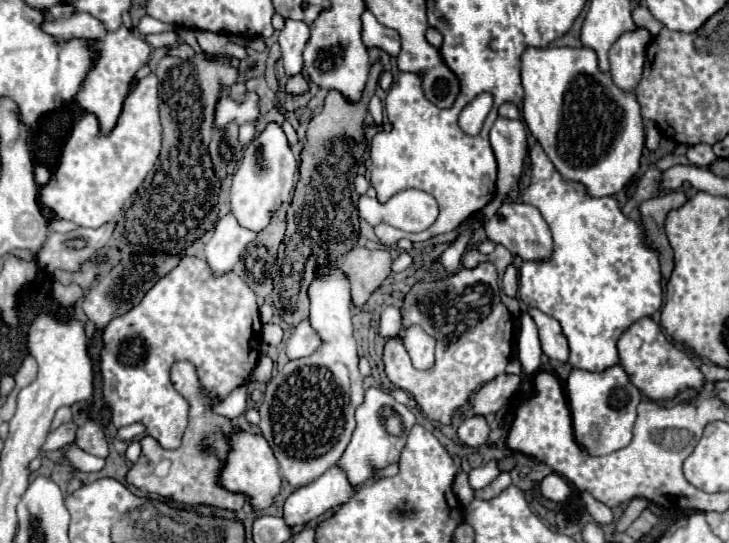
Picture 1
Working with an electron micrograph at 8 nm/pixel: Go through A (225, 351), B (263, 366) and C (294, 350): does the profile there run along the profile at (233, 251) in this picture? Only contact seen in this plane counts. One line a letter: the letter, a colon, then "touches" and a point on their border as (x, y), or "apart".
A: touches (211, 271)
B: apart
C: apart

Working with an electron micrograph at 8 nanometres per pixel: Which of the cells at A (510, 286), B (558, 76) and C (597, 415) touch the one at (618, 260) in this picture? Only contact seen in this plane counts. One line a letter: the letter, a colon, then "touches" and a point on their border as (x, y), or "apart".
A: touches (518, 281)
B: touches (568, 178)
C: touches (595, 371)

